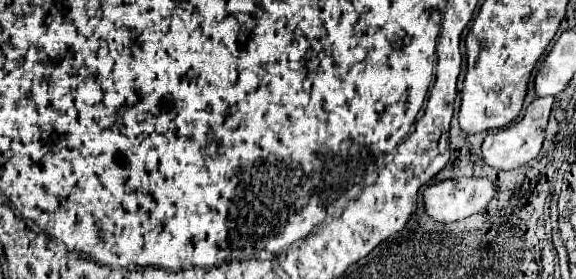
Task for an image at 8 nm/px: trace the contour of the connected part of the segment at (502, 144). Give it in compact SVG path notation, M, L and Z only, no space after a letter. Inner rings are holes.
M545 96L545 98L535 98L525 116L521 118L521 122L515 122L507 128L495 130L491 134L487 134L485 142L483 142L483 158L485 164L489 164L491 168L499 168L499 170L515 170L521 168L523 164L531 162L533 158L537 158L541 146L543 146L543 138L545 138L545 128L547 128L547 120L549 120L549 112L553 106L553 98Z

